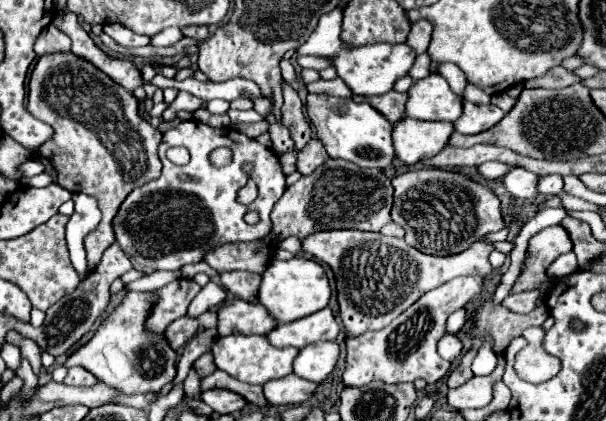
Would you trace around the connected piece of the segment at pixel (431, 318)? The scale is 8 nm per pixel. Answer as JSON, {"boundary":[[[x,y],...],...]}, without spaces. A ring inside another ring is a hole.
{"boundary":[[[480,276],[454,278],[448,284],[424,294],[416,304],[412,304],[406,312],[394,318],[392,324],[388,324],[386,328],[346,340],[346,370],[342,374],[344,386],[362,388],[372,380],[382,380],[384,384],[412,382],[416,378],[424,378],[428,384],[440,380],[450,370],[450,362],[442,360],[436,352],[438,340],[446,334],[446,318],[452,312],[464,308],[468,300],[480,298],[480,290]]]}

